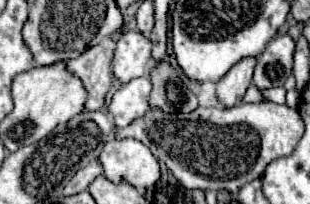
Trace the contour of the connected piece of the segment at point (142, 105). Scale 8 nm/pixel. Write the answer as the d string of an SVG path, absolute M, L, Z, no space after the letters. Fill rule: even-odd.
M142 77L142 79L132 79L130 83L126 83L126 87L120 87L114 93L108 111L112 113L118 129L122 129L122 127L130 125L132 121L146 115L146 111L150 109L148 107L150 89L152 89L150 79Z

